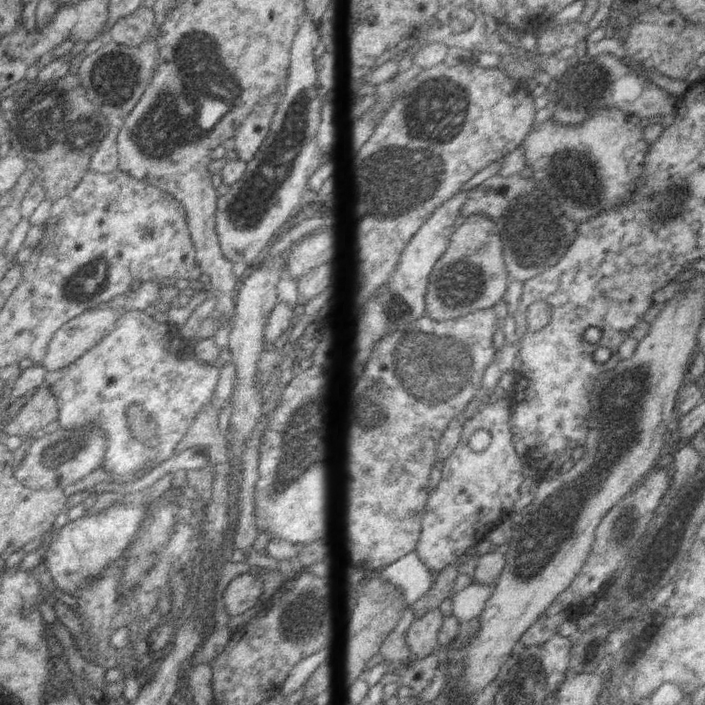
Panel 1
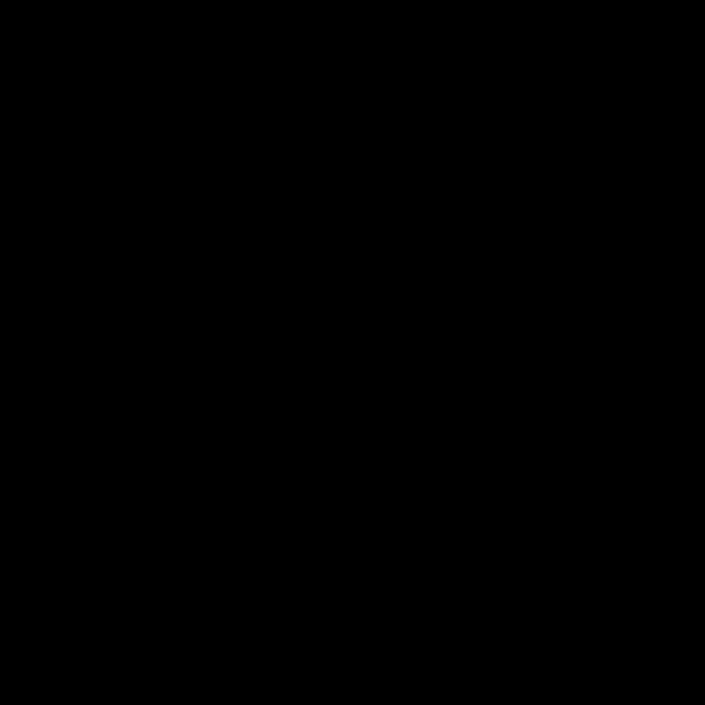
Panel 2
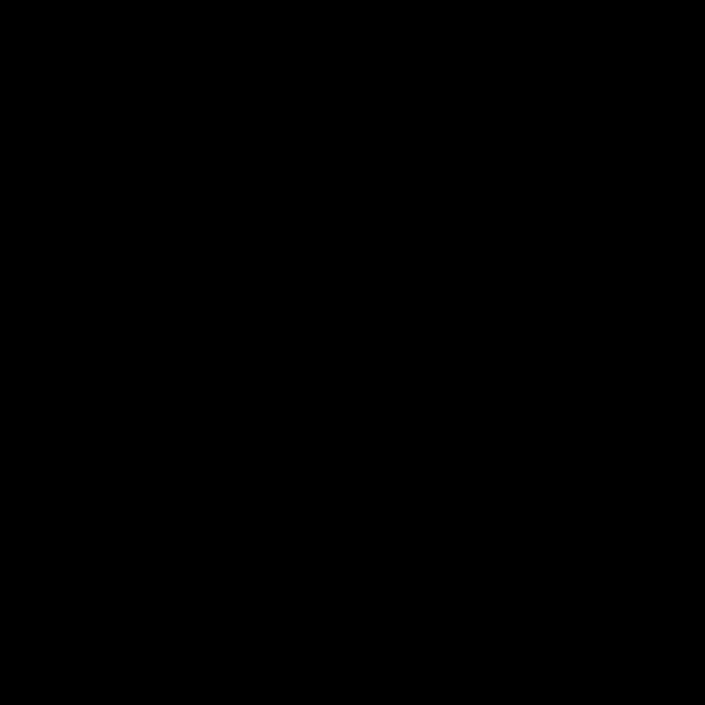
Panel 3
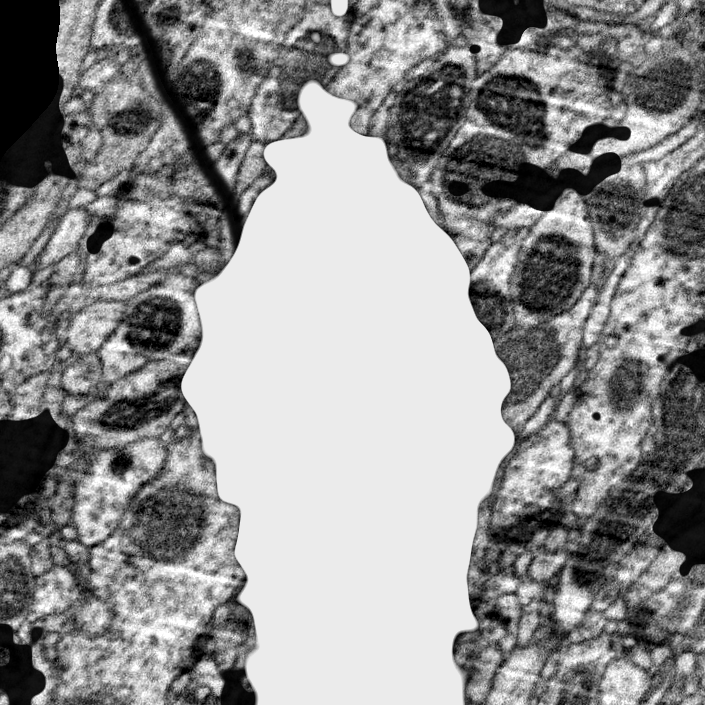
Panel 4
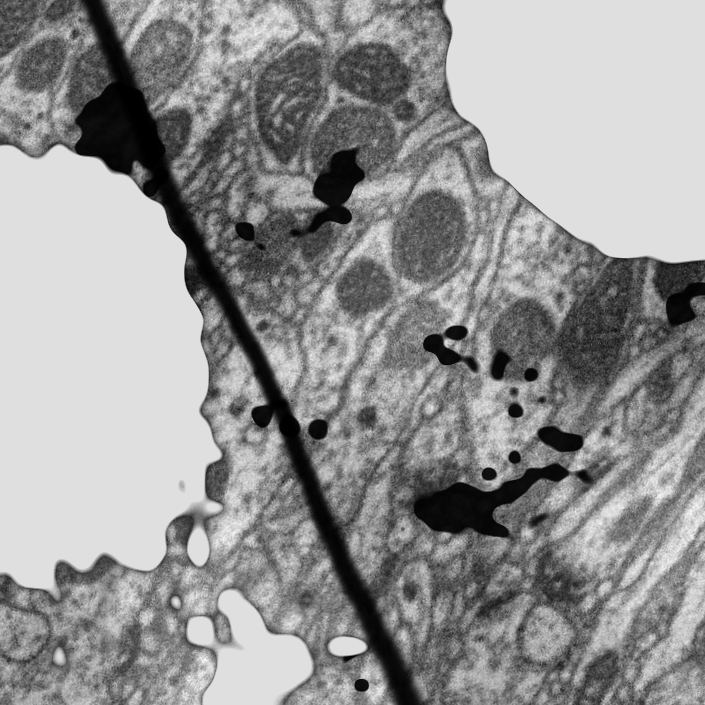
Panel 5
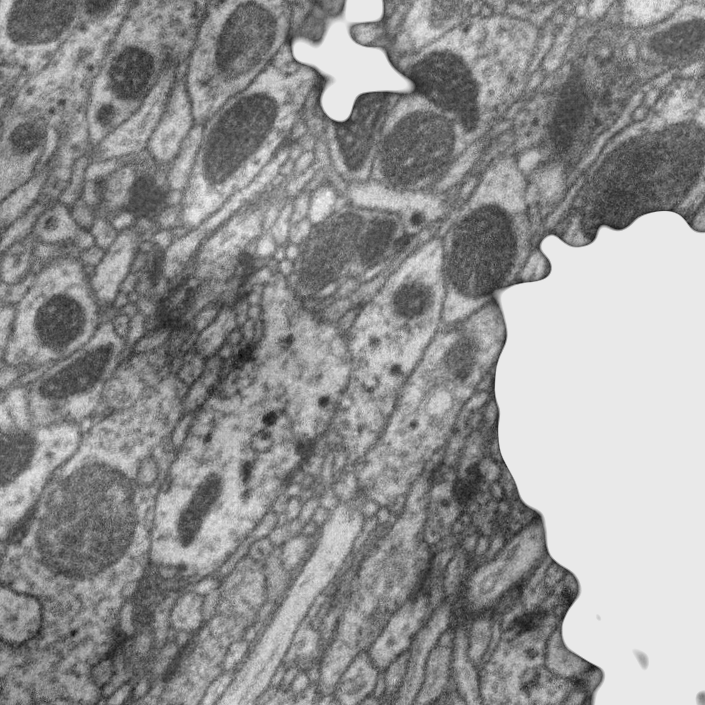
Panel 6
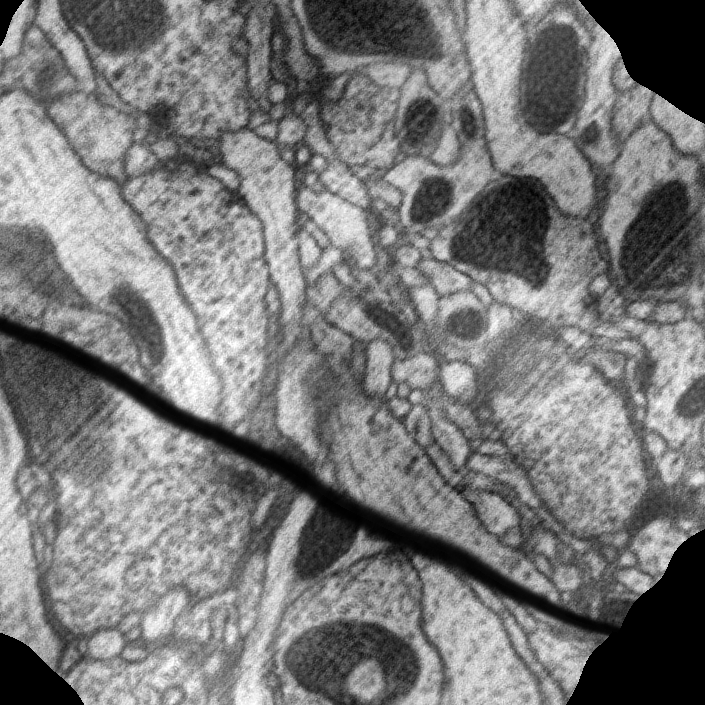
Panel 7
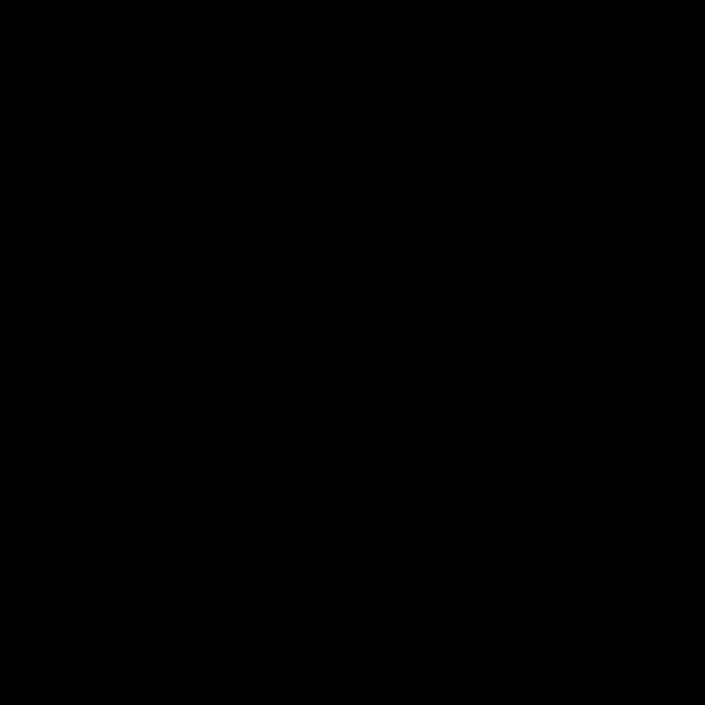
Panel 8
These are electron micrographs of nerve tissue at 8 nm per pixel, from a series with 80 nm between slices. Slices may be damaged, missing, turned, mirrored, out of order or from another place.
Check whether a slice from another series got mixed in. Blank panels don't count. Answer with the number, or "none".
7

